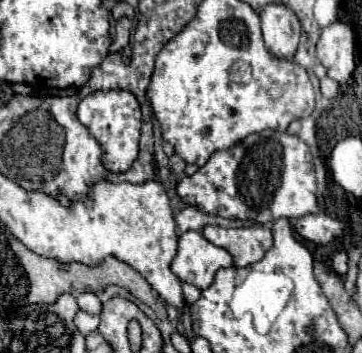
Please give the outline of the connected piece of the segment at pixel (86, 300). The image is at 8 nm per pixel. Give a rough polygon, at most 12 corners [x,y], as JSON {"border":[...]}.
{"border":[[92,292],[76,294],[84,312],[100,314],[102,302]]}

